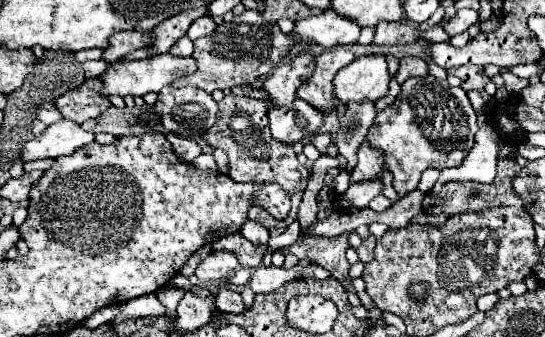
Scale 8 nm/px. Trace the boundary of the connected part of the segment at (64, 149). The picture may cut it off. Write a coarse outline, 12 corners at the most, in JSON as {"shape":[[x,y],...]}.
{"shape":[[71,120],[47,126],[23,146],[25,162],[73,154],[95,140]]}

